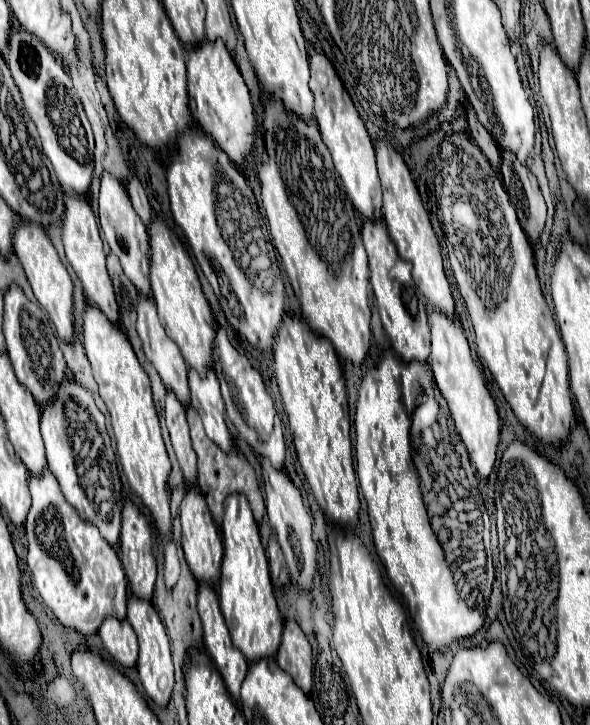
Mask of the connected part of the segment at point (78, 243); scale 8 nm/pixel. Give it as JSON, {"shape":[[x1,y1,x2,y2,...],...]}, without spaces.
{"shape":[[74,192,64,198,64,206,66,206,66,210,64,210,64,218,62,218,62,242,64,242,66,258,82,282,86,300,90,304,96,304,110,318,110,322,116,324,118,322,118,304,116,304,112,280,106,270,104,242,100,238,100,228,98,228,96,216,92,212,92,206,84,196,74,194]]}

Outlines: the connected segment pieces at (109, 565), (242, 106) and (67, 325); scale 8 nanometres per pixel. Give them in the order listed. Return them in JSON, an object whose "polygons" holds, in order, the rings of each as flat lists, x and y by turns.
{"polygons":[[[46,468,40,476,30,476,28,488,32,494,32,508,24,522,26,536,28,536,28,568,32,570,34,584,46,602,46,606,54,612,54,616,66,626,74,628,80,634,94,634,106,616,116,616,120,620,126,618,126,594,128,594,128,580,122,568,122,562,116,550,100,536,98,528,80,518,80,514,64,500,60,484,56,476]],[[222,40,216,42,202,42,200,46,192,48,188,54,188,94,192,102,192,114,202,126,204,132,208,132,216,144,232,156,232,162,242,168,242,160,248,156,254,134,256,134,256,118,254,108,250,102,248,88,244,84,244,78,224,46]],[[20,222,16,232,14,232,12,242,14,242,14,252,20,260,20,264,24,266,26,278,28,278,32,290,34,290,34,296,38,298,42,308,48,312,50,320,56,326,58,336,62,340,70,342,72,334,74,334,74,324,72,324,72,280,68,276,68,270,60,262,60,256,58,256,56,248,52,246,46,230,40,228,40,224,34,224,34,222]]]}

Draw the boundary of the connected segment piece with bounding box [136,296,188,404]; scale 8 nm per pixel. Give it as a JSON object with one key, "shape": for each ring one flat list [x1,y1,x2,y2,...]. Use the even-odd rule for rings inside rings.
{"shape":[[140,296,136,328,138,328,138,336,144,344,144,354,158,370,166,388,176,392,176,396,178,396,178,400,182,400,182,404,188,404,186,362,184,362,178,346,166,336,164,326,158,318,156,304,150,296]]}

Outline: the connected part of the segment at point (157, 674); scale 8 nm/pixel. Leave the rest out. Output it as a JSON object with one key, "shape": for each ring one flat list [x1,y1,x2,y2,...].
{"shape":[[130,590,130,594,128,594,128,622,132,624,132,628,136,630,136,634,138,634,138,642,140,642,140,658,138,658,138,674,140,674,140,680,142,680,142,684,144,684,144,690,146,690,146,694,158,704,158,706,166,706,168,704,168,700,170,700,170,696,172,696,172,688,174,688,174,664,172,664,172,652,170,652,170,640,168,640,168,634,166,634,166,628,164,628,164,624,162,624,162,620,160,620,160,616,158,616,158,612,154,610,154,606,152,606,152,602,148,602,148,600,140,600,138,596,134,596,132,594,132,590]]}

